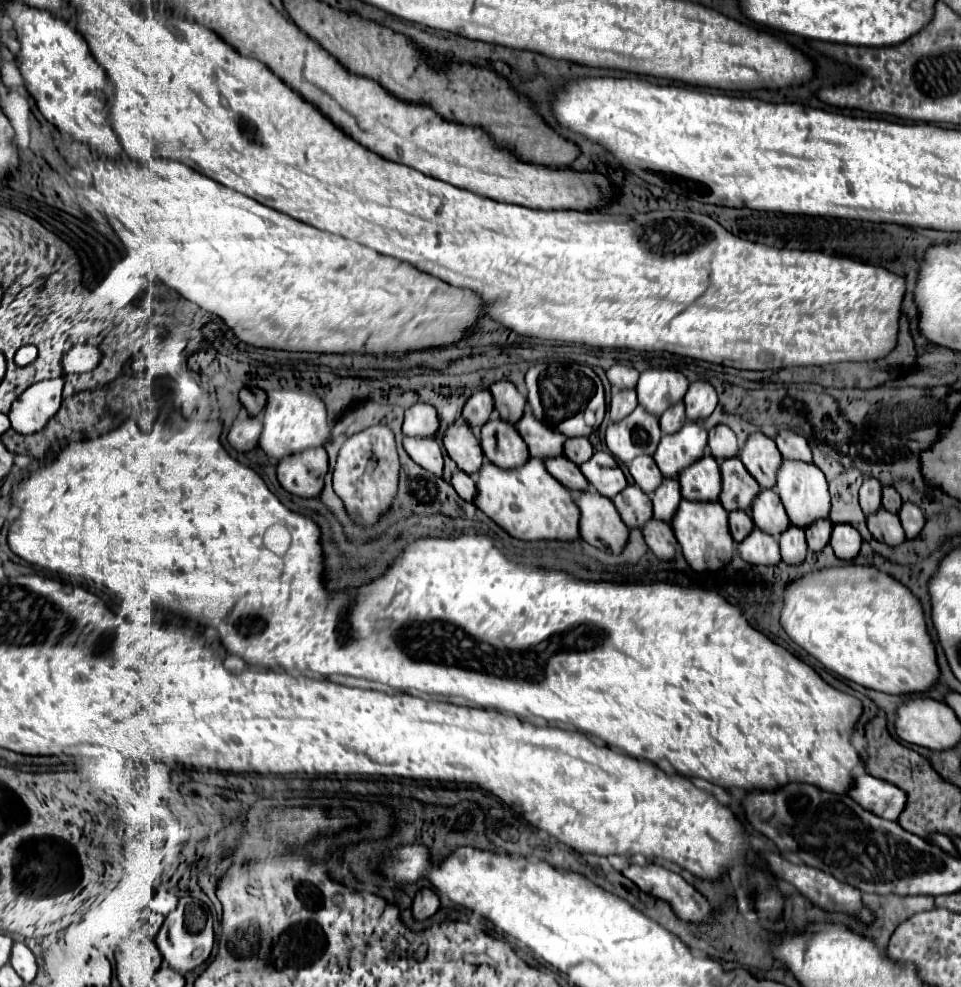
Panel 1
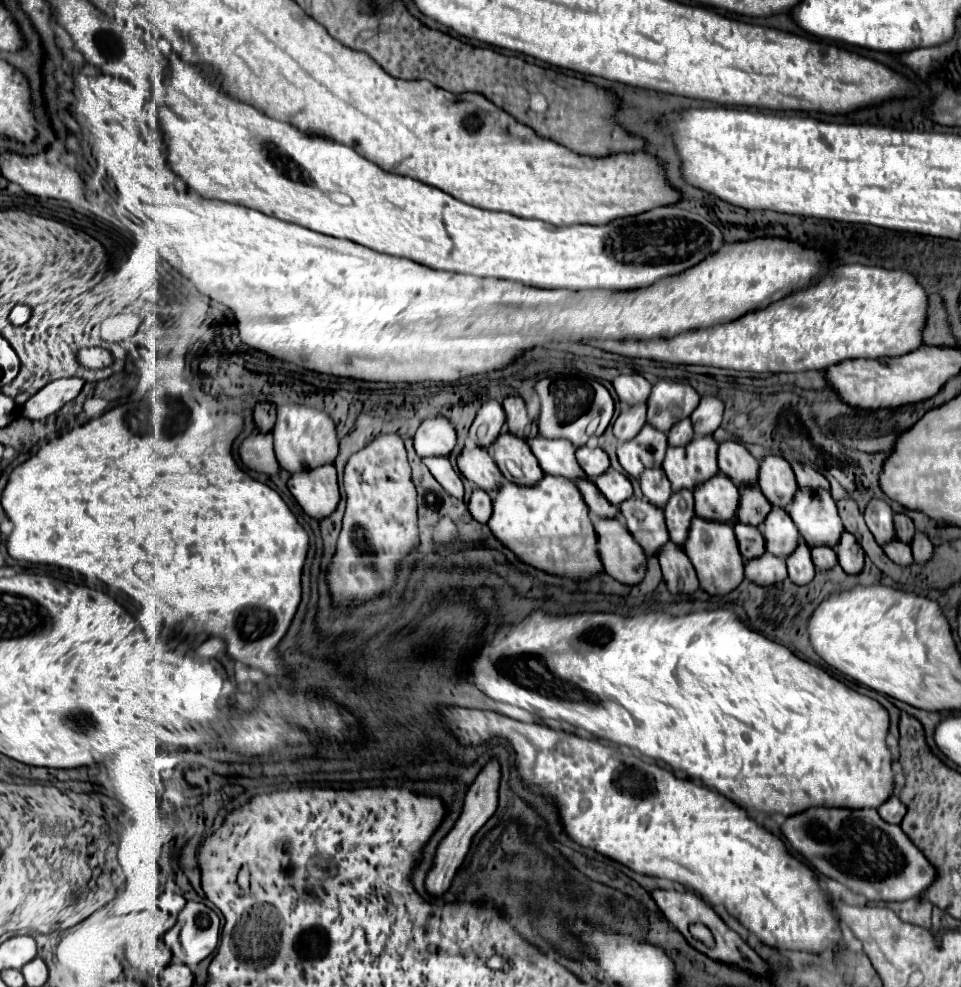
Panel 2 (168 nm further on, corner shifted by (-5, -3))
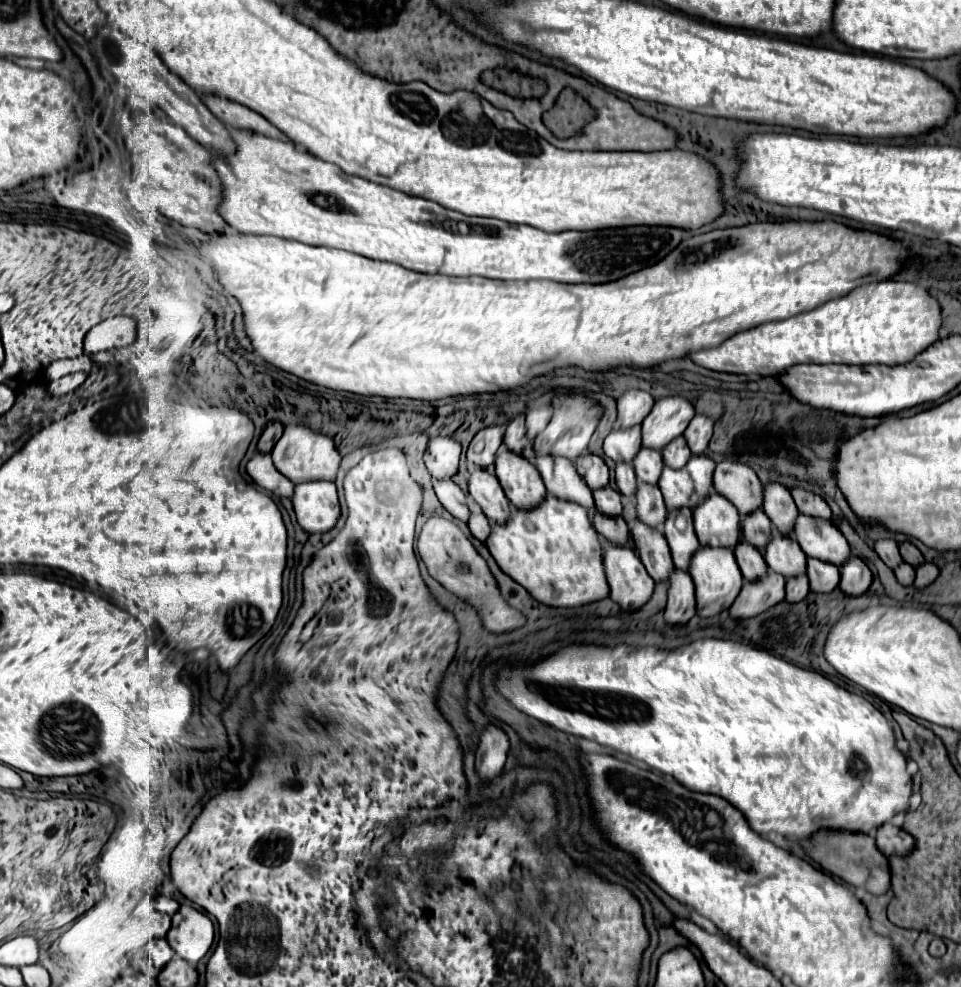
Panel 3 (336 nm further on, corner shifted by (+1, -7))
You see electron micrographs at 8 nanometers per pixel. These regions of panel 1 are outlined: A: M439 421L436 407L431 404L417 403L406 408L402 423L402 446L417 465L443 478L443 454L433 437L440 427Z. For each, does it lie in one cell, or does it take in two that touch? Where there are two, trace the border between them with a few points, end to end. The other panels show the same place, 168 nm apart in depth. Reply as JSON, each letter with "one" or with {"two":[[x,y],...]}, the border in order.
{"A":{"two":[[404,436],[418,437],[432,437]]}}

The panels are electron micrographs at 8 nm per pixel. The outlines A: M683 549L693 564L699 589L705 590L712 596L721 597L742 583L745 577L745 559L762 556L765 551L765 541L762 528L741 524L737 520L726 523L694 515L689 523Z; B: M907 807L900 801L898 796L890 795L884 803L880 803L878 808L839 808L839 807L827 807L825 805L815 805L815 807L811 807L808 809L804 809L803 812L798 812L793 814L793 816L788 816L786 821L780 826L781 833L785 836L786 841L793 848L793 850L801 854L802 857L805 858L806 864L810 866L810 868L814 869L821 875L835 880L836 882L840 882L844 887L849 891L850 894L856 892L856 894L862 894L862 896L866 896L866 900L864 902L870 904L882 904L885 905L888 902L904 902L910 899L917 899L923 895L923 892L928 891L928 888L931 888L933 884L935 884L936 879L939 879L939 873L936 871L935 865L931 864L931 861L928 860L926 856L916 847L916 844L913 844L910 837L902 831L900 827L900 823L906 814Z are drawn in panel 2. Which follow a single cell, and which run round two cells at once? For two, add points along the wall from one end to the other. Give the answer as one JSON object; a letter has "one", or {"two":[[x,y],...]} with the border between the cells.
{"A":{"two":[[732,523],[738,549],[745,558]]},"B":{"two":[[876,809],[883,819],[890,823],[898,824]]}}

